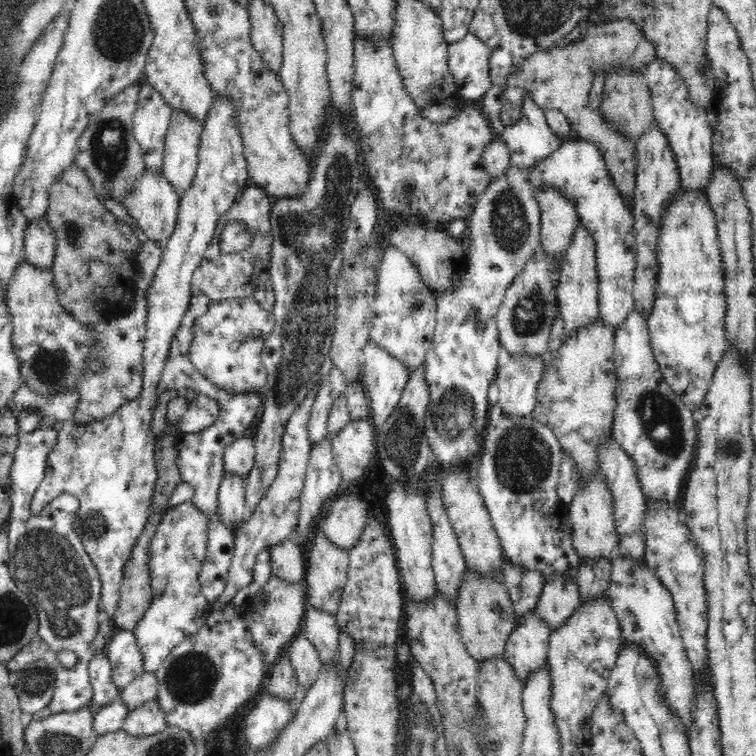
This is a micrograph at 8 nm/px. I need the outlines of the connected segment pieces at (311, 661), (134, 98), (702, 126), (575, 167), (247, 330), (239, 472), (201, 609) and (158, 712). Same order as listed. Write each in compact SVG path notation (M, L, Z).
M304 632L296 634L289 642L287 650L290 661L292 661L292 667L296 671L298 686L300 685L300 688L306 692L318 678L322 666L320 653L312 642L306 638Z
M127 86L116 94L100 113L91 116L87 129L77 140L75 162L86 171L97 196L103 201L111 198L121 200L132 190L136 179L146 168L140 143L133 133L133 116L138 106L140 86Z
M656 56L649 63L644 73L651 92L651 104L655 121L668 144L674 151L676 164L681 176L681 186L704 193L711 181L713 171L713 130L708 121L707 110L691 102L688 85L678 71L668 61Z
M565 138L550 156L535 164L530 174L530 183L534 192L544 185L552 185L562 191L576 205L580 223L592 233L596 243L599 316L615 332L617 326L635 308L634 282L638 250L633 210L610 177L605 158L591 142Z
M256 297L230 298L218 302L210 301L206 312L196 318L193 324L192 342L189 348L189 359L200 374L216 386L228 391L244 394L244 391L258 391L262 393L267 385L267 370L262 365L261 354L266 338L272 332L275 318L272 311L260 305Z
M242 436L230 444L223 454L224 469L246 480L256 462L256 442Z
M192 501L167 510L148 546L148 565L151 569L152 602L134 631L142 651L144 671L155 673L162 661L178 644L196 634L211 613L210 604L201 594L199 575L207 557L210 519Z
M156 699L148 700L144 704L131 710L124 722L123 730L129 736L152 736L162 732L167 727L164 711Z

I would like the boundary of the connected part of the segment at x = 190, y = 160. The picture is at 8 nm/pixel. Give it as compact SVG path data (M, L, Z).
M178 110L171 113L161 170L178 196L188 190L195 177L202 129L203 124L192 115Z

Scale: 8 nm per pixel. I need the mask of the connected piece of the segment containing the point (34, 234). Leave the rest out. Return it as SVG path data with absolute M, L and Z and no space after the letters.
M47 217L27 221L24 237L24 256L28 263L40 269L50 269L56 255L55 234Z

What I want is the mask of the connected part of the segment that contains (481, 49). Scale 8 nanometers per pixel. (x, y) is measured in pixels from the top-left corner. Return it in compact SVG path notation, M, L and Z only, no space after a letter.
M469 33L460 42L448 45L449 67L462 99L477 102L493 85L490 79L489 48Z

